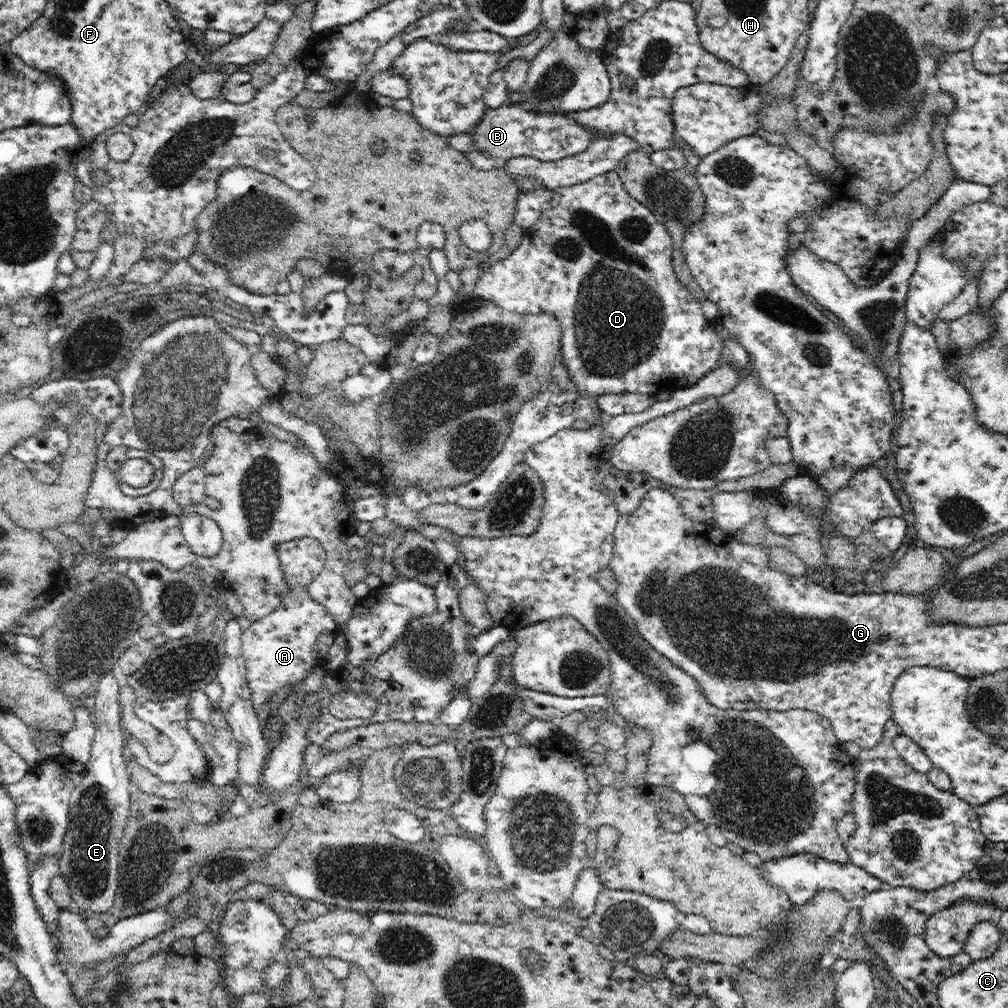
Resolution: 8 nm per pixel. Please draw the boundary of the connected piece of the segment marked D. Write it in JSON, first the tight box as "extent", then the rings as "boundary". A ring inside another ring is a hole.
{"extent":[473,170,723,397],"boundary":[[[615,170],[593,176],[589,181],[554,189],[550,200],[551,206],[540,214],[540,220],[526,231],[522,244],[512,254],[506,255],[496,264],[484,270],[473,289],[475,299],[491,300],[500,308],[520,313],[551,314],[558,322],[561,333],[560,350],[564,365],[568,368],[572,385],[587,396],[604,394],[638,393],[655,397],[660,392],[674,393],[676,390],[692,388],[706,374],[710,373],[720,362],[723,340],[715,333],[712,322],[701,309],[701,301],[682,286],[672,266],[673,242],[667,228],[648,210],[648,207],[636,201],[624,189],[624,183]]]}

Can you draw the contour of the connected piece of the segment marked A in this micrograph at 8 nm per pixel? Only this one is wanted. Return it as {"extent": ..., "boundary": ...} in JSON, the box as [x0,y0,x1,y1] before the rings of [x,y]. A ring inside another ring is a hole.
{"extent":[241,537,340,711],"boundary":[[[314,537],[297,538],[282,543],[278,546],[277,553],[288,585],[286,596],[274,612],[267,614],[258,622],[253,622],[241,636],[247,670],[246,678],[256,711],[262,707],[269,707],[269,703],[281,696],[289,687],[302,683],[308,674],[312,674],[314,668],[324,668],[324,657],[330,651],[335,639],[340,637],[340,628],[333,615],[325,609],[324,605],[317,603],[306,593],[306,586],[318,581],[322,569],[326,566],[327,556],[322,543]]]}

